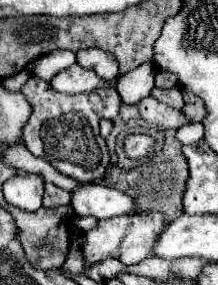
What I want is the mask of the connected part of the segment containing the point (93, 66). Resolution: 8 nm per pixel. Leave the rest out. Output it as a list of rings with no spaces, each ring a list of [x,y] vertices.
[[[86,48],[78,52],[78,64],[82,68],[94,70],[100,78],[114,82],[118,76],[118,64],[116,58],[100,48]]]

